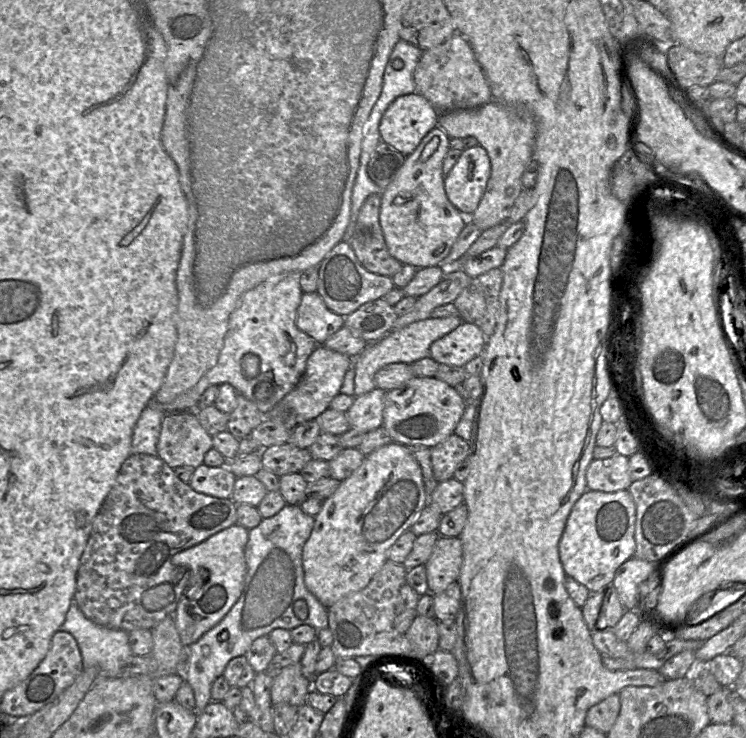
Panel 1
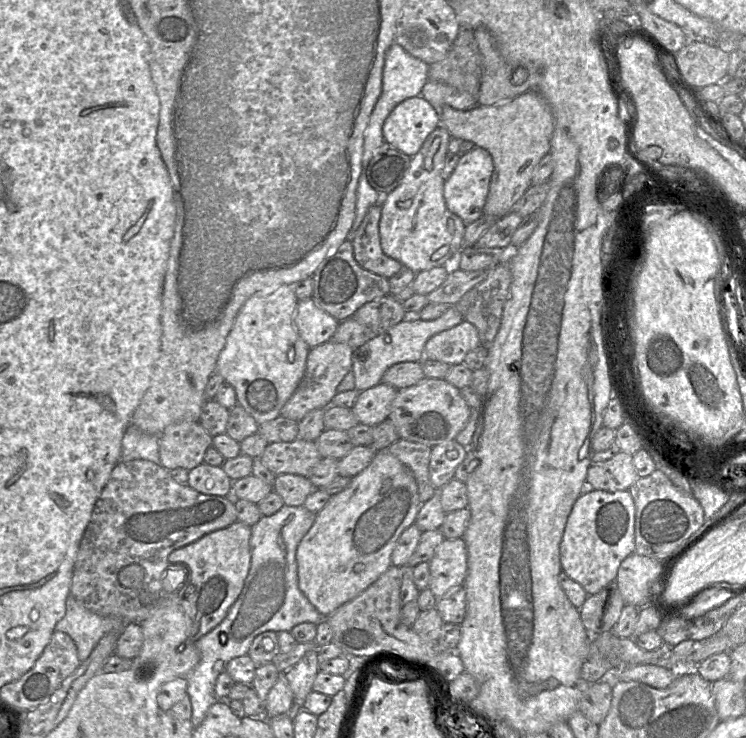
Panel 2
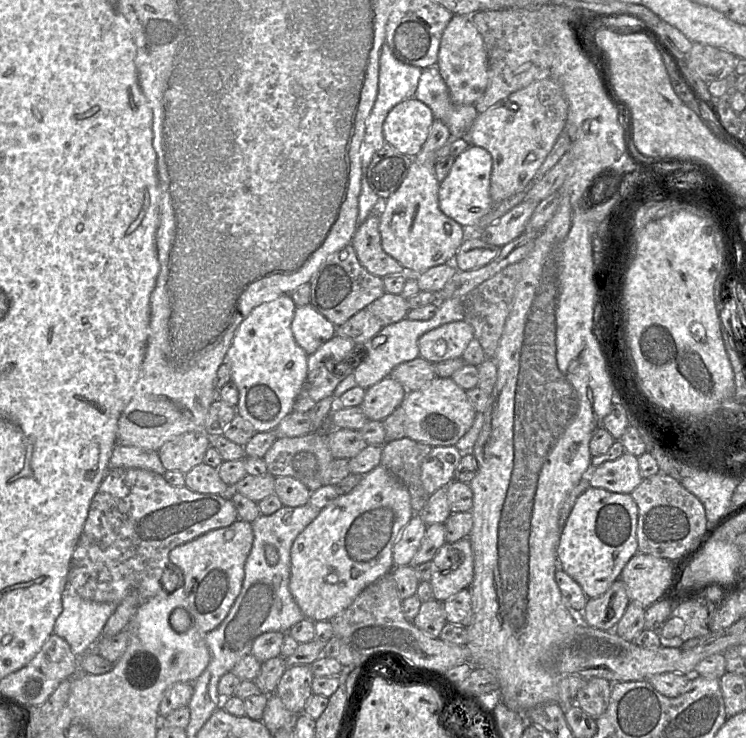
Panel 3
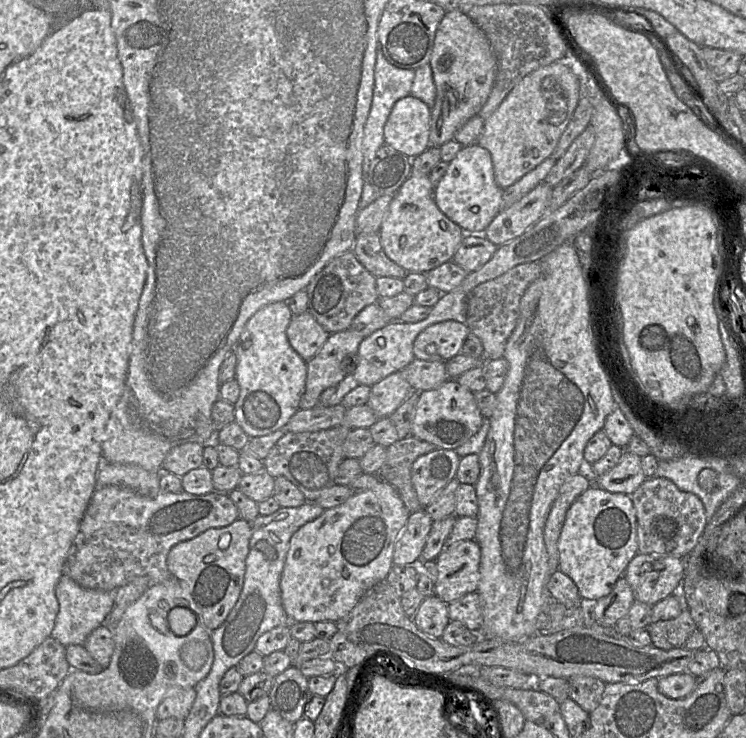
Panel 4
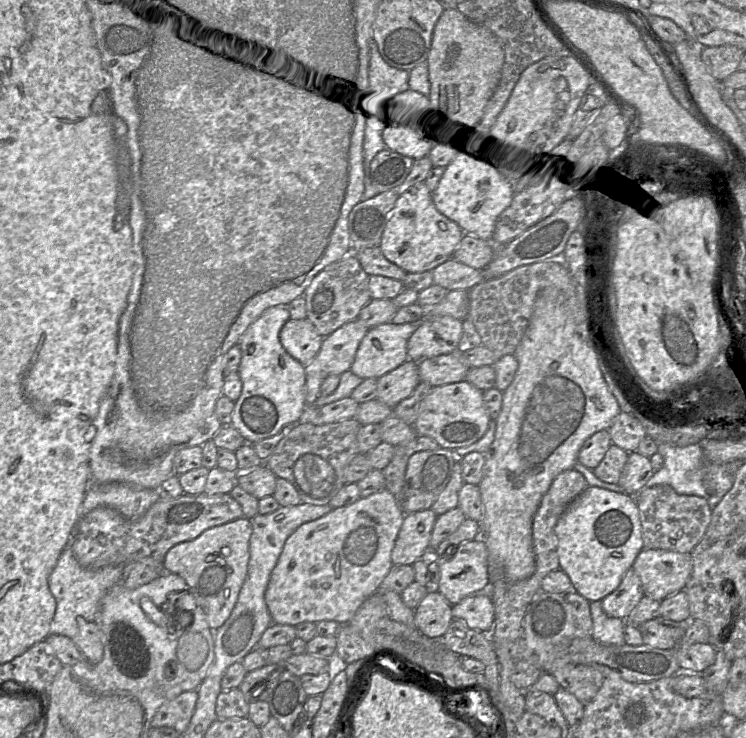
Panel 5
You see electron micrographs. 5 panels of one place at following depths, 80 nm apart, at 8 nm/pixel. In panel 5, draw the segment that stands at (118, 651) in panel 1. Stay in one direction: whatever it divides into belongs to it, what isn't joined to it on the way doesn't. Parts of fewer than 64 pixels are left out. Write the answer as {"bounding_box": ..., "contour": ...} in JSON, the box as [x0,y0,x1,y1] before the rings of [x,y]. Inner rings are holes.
{"bounding_box":[48,545,126,639],"contour":[[[71,545],[65,547],[48,578],[49,589],[56,601],[56,611],[50,624],[50,634],[63,635],[73,639],[77,635],[80,625],[87,621],[97,621],[104,595],[115,584],[121,583],[124,565],[126,564],[89,569],[78,563]]]}

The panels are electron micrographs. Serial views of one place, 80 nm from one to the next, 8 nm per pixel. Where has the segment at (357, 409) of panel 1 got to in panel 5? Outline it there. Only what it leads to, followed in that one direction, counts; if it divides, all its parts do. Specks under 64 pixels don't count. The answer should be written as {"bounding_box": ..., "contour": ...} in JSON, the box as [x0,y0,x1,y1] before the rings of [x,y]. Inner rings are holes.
{"bounding_box":[376,359,420,409],"contour":[[[407,359],[377,379],[376,399],[393,409],[414,391],[420,381],[418,362]]]}

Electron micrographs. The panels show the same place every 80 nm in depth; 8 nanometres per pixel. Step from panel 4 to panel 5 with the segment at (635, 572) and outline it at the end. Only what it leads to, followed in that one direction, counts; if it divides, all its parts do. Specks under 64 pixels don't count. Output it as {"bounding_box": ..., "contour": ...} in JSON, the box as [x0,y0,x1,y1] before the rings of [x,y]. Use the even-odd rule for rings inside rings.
{"bounding_box":[632,548,692,601],"contour":[[[644,548],[632,568],[641,580],[644,595],[657,601],[681,590],[692,572],[690,553]]]}

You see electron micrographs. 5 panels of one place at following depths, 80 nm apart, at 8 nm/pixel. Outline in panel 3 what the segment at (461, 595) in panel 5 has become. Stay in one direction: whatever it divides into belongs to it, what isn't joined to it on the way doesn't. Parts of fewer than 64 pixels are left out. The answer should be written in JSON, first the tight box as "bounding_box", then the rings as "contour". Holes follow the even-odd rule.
{"bounding_box":[429,538,474,602],"contour":[[[468,538],[445,543],[432,559],[433,574],[429,581],[434,599],[445,602],[470,587],[474,576],[474,556]]]}

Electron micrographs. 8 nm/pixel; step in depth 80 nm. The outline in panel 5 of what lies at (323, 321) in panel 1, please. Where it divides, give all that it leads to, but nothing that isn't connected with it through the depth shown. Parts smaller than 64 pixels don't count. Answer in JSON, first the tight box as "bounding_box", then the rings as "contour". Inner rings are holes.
{"bounding_box":[279,319,324,366],"contour":[[[289,319],[282,327],[279,340],[284,349],[303,366],[318,354],[324,337],[307,319]]]}

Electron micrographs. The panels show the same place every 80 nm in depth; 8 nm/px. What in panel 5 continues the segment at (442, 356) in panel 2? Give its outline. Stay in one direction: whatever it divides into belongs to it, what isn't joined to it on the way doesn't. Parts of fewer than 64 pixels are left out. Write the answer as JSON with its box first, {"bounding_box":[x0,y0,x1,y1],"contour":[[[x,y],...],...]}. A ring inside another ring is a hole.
{"bounding_box":[407,316,462,362],"contour":[[[436,316],[423,322],[407,341],[409,360],[419,362],[458,351],[462,321],[451,316]]]}

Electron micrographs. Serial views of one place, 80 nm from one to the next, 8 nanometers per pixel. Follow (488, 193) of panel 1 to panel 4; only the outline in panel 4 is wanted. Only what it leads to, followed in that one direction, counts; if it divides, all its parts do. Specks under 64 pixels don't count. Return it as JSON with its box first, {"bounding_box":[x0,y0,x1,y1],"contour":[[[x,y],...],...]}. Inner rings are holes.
{"bounding_box":[476,61,579,190],"contour":[[[557,61],[542,66],[516,84],[494,113],[484,120],[481,137],[476,143],[489,151],[498,187],[503,190],[508,188],[552,155],[562,133],[572,119],[579,100],[579,78],[567,61]]]}

